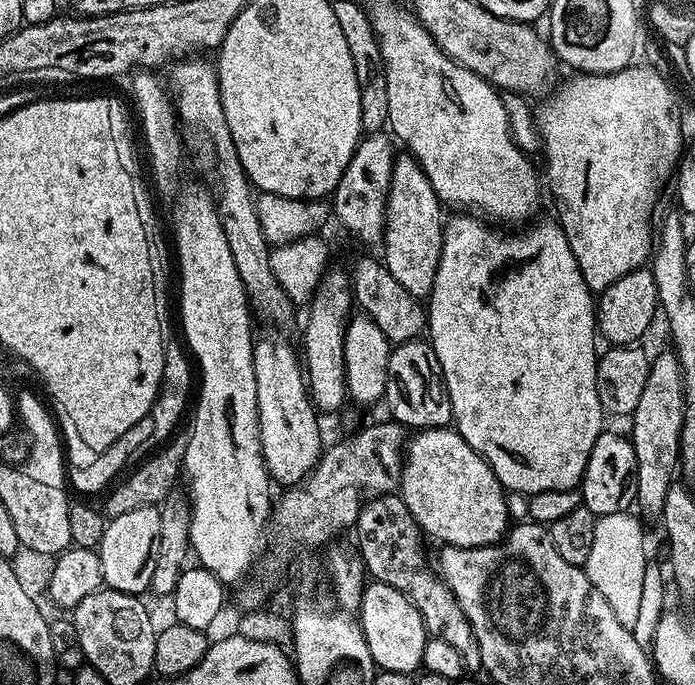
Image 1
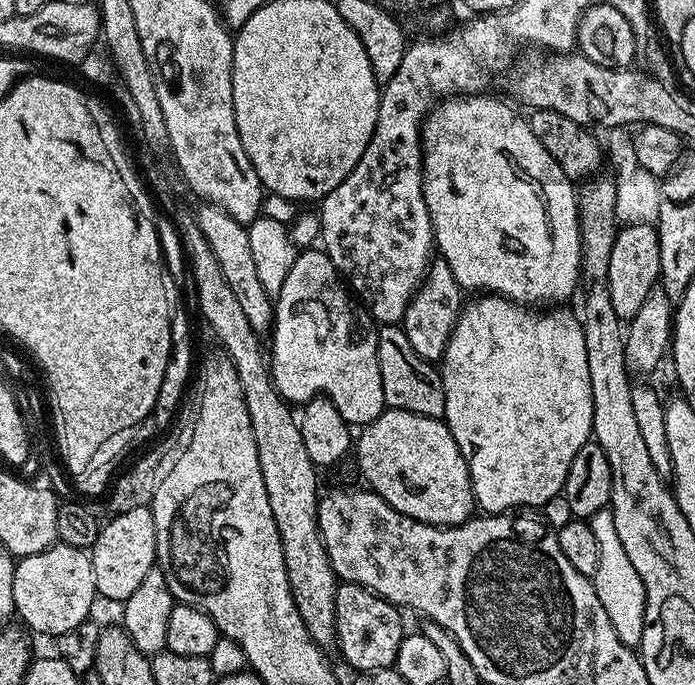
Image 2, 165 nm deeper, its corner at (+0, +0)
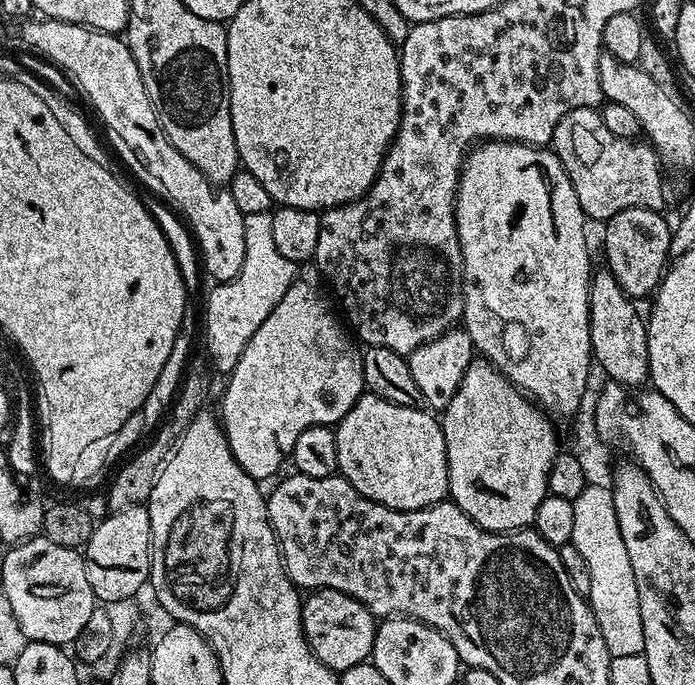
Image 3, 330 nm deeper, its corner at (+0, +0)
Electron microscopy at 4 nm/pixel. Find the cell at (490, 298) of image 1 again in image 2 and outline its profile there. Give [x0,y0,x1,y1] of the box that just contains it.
[438,294,594,514]

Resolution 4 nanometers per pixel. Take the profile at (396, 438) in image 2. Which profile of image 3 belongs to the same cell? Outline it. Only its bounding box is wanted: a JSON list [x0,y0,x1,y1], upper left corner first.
[335,394,448,512]

